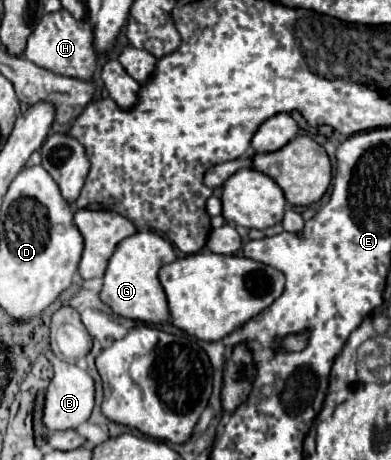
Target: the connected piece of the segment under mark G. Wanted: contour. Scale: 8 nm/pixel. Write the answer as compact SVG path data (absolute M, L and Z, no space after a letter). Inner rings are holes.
M136 232L134 236L122 240L116 252L112 254L104 274L104 286L100 292L102 302L108 304L114 314L120 314L130 320L148 322L148 324L168 322L170 310L168 310L164 288L158 280L158 270L174 260L176 260L176 252L172 244L162 236L158 236L156 232Z

